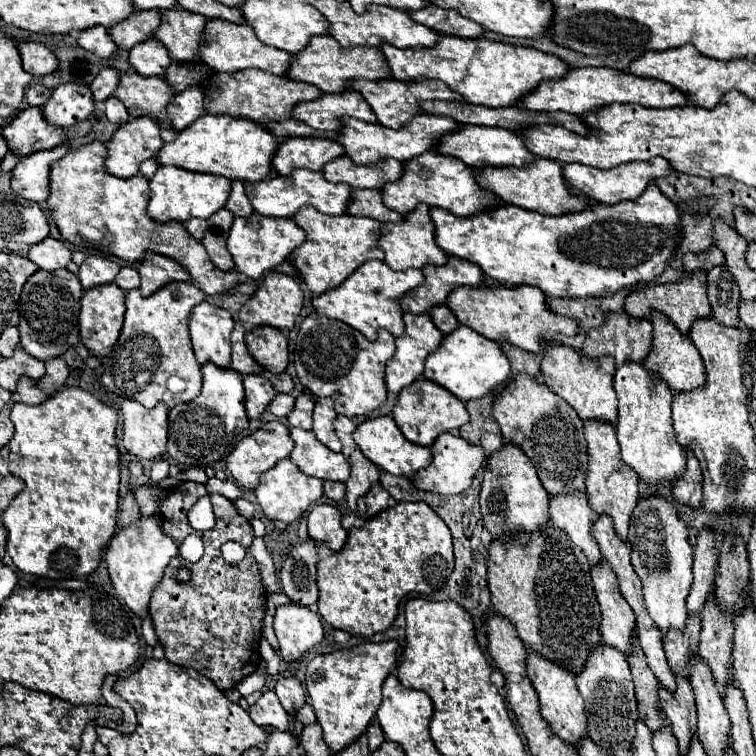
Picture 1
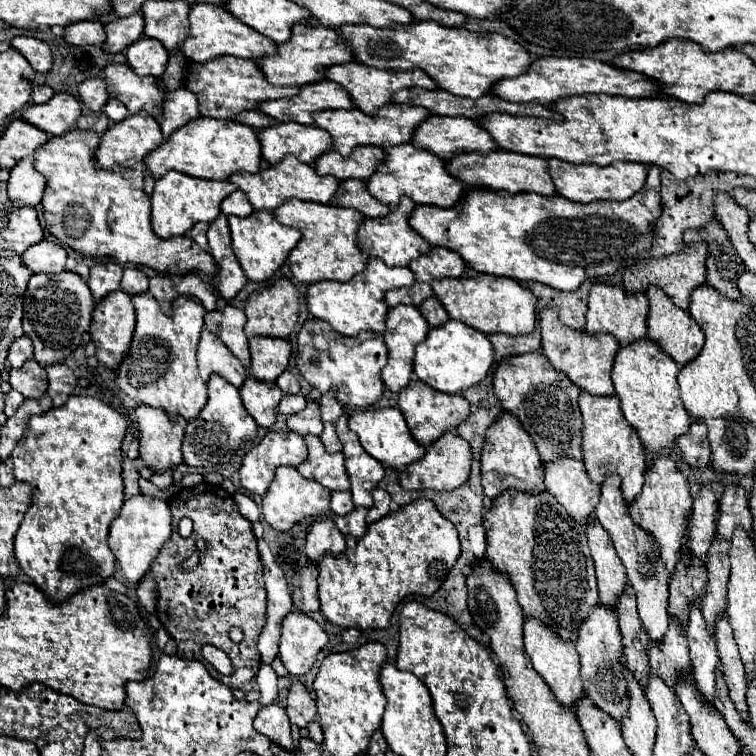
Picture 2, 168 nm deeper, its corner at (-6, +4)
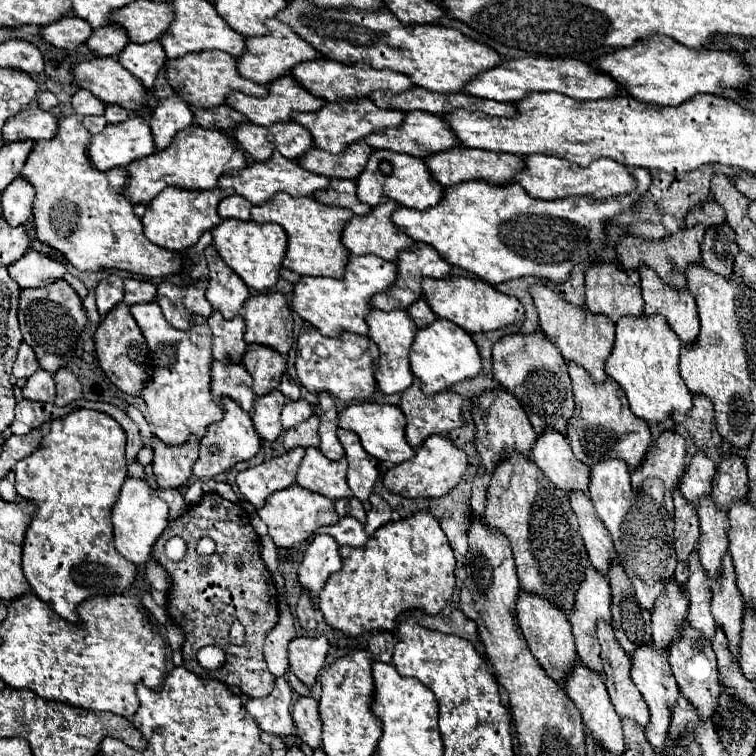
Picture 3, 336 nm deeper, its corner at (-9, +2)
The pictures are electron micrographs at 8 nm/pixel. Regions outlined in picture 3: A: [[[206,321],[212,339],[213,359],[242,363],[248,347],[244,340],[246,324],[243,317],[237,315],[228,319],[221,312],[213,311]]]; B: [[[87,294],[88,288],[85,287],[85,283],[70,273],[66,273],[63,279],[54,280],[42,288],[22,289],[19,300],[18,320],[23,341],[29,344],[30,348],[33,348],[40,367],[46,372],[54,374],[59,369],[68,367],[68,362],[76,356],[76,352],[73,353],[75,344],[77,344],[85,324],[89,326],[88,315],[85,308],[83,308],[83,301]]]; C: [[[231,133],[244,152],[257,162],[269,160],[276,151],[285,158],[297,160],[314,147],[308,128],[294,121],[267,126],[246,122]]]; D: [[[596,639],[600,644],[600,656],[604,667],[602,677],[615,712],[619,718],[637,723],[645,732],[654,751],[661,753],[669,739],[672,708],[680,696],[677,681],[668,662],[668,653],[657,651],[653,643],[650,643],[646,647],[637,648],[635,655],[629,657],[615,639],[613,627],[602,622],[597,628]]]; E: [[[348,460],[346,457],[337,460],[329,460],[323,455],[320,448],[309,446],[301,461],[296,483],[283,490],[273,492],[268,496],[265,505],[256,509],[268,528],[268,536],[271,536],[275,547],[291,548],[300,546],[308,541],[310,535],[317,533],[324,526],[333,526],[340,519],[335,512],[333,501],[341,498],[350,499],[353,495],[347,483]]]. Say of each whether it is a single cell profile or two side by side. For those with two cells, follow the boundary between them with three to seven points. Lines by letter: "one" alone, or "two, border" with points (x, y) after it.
A: one
B: two, border (61, 279), (64, 279), (72, 287), (82, 301)
C: one
D: two, border (631, 657), (629, 675), (644, 699), (650, 714), (648, 724), (643, 730)
E: two, border (296, 483), (307, 489), (322, 493), (332, 501)

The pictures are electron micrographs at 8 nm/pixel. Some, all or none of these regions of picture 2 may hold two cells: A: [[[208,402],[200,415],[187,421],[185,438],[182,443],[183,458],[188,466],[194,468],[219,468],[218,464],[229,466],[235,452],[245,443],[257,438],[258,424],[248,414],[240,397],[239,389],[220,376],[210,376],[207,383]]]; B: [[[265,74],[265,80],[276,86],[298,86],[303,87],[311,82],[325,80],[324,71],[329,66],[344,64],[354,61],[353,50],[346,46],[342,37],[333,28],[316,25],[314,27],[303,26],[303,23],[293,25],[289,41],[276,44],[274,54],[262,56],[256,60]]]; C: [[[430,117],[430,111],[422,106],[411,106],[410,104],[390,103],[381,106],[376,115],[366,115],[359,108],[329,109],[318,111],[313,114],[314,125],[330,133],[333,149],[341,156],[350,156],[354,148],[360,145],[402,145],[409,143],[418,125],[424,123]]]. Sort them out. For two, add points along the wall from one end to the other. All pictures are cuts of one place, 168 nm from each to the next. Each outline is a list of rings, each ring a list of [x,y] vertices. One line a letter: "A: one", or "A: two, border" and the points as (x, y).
A: one
B: one
C: one

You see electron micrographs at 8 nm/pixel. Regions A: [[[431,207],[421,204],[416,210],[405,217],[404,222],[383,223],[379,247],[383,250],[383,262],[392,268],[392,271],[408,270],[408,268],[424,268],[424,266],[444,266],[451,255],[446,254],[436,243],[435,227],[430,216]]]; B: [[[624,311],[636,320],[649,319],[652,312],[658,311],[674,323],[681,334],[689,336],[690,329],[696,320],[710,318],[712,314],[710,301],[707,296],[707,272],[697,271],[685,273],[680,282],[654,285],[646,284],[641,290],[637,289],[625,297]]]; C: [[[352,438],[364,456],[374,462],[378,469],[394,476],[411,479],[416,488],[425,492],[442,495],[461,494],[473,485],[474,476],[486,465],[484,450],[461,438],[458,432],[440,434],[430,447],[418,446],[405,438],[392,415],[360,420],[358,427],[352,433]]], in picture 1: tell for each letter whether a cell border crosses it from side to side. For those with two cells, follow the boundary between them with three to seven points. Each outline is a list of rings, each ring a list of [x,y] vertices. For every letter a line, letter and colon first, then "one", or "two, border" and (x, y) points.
A: one
B: one
C: two, border (430, 447), (431, 460), (426, 466), (419, 469), (412, 478)

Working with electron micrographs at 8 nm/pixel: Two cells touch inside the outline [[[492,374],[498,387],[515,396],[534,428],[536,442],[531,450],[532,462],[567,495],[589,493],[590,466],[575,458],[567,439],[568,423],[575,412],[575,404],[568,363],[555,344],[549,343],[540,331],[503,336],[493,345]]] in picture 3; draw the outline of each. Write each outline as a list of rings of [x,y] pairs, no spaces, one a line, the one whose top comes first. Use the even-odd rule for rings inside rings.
[[[543,332],[514,333],[497,340],[492,351],[492,374],[498,387],[510,392],[523,407],[536,437],[544,435],[545,431],[556,431],[567,437],[569,419],[575,412],[568,363]]]
[[[545,431],[544,435],[536,437],[530,459],[554,486],[567,495],[589,493],[590,466],[575,458],[566,436]]]

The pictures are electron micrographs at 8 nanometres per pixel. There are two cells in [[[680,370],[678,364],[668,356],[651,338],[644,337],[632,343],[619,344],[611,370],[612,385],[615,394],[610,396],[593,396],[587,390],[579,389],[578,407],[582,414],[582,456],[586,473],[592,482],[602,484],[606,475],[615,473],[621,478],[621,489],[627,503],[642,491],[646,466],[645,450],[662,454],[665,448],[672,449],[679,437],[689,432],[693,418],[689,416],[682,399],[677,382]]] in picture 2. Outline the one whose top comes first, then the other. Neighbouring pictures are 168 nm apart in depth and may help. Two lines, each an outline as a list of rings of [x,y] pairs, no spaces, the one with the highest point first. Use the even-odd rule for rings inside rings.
[[[648,337],[635,340],[632,343],[619,344],[618,353],[614,358],[611,379],[615,395],[618,396],[621,404],[622,413],[631,429],[638,434],[643,447],[652,453],[662,454],[665,448],[674,448],[679,437],[683,437],[686,432],[689,432],[693,422],[693,418],[689,416],[682,399],[680,399],[680,389],[677,382],[679,370],[680,367],[674,362],[674,359]]]
[[[579,389],[578,407],[582,414],[582,456],[586,473],[592,482],[602,484],[606,475],[615,473],[621,478],[621,489],[627,503],[642,491],[646,453],[635,430],[631,429],[622,413],[618,396],[593,396]]]

